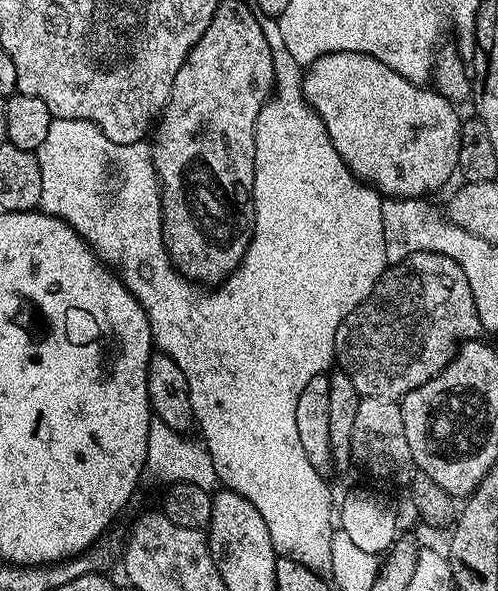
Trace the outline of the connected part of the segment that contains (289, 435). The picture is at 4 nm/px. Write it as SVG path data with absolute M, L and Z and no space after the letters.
M263 17L259 19L259 25L265 42L271 50L275 81L273 90L268 99L263 102L263 108L259 110L259 116L255 122L257 242L248 249L239 267L228 279L224 279L214 289L204 289L192 283L184 275L180 275L178 269L171 263L170 257L167 256L167 246L163 236L163 196L159 190L159 178L155 175L155 166L151 160L151 148L146 142L121 145L109 141L109 137L105 137L105 133L101 133L101 129L97 129L97 125L89 121L52 118L49 133L45 136L45 141L41 141L37 152L41 165L39 207L42 214L51 215L55 219L64 219L97 252L104 264L117 273L118 277L123 280L123 284L129 289L129 293L133 293L135 300L143 306L151 322L154 346L162 354L169 355L173 361L177 361L177 369L185 373L197 431L199 427L200 433L198 434L201 436L203 446L211 454L215 471L219 474L219 483L224 488L236 491L241 497L245 497L255 506L257 513L261 513L269 529L269 537L275 546L276 556L292 559L315 572L327 573L330 572L333 561L331 491L327 488L328 480L319 475L317 469L313 469L313 465L309 465L309 457L305 457L305 448L301 446L301 437L297 437L297 397L301 397L301 389L305 389L305 385L309 385L313 377L324 374L332 366L330 363L333 363L335 359L335 334L341 321L345 321L345 317L349 317L349 313L353 313L353 309L357 309L357 305L361 305L369 297L369 293L373 293L377 281L389 266L385 255L384 230L381 221L384 196L380 195L375 188L361 183L358 177L347 168L345 161L341 161L337 149L333 149L329 141L329 133L321 117L309 106L307 98L303 96L301 65L293 61L289 49L285 49L279 20Z

